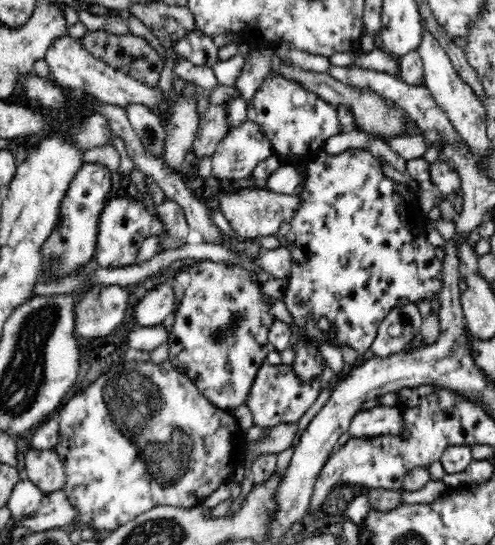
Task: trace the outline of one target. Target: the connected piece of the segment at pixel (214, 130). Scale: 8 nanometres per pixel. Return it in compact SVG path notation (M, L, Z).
M228 101L217 104L212 103L208 111L206 111L204 117L199 120L199 126L197 129L196 137L191 147L191 151L196 154L197 159L198 156L202 154L211 156L216 151L216 148L218 147L220 141L222 141L222 139L224 139L224 136L231 130L230 122L228 122L228 109Z

